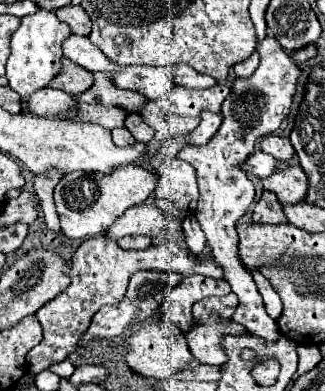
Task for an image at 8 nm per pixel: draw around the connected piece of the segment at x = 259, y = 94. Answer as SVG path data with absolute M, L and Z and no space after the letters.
M266 35L266 39L258 45L260 53L260 65L248 79L236 79L230 95L222 103L222 125L214 133L214 137L202 145L202 147L186 147L178 153L180 159L188 161L196 169L198 177L198 189L200 189L200 201L196 219L202 225L202 231L206 235L206 241L212 247L214 259L224 269L224 277L230 283L232 291L238 295L240 303L234 313L234 321L218 323L218 325L194 325L192 331L186 335L188 347L192 355L206 365L224 365L226 363L226 351L220 345L222 335L258 335L266 341L276 341L280 337L276 321L266 313L262 297L256 289L256 283L252 275L244 269L244 265L238 259L238 235L236 235L236 221L248 211L248 207L254 201L254 185L246 177L244 171L240 171L242 161L248 153L254 151L254 143L258 137L266 137L274 133L282 121L290 115L290 105L296 93L296 83L300 77L300 67L292 61L290 53L276 41L274 35Z

